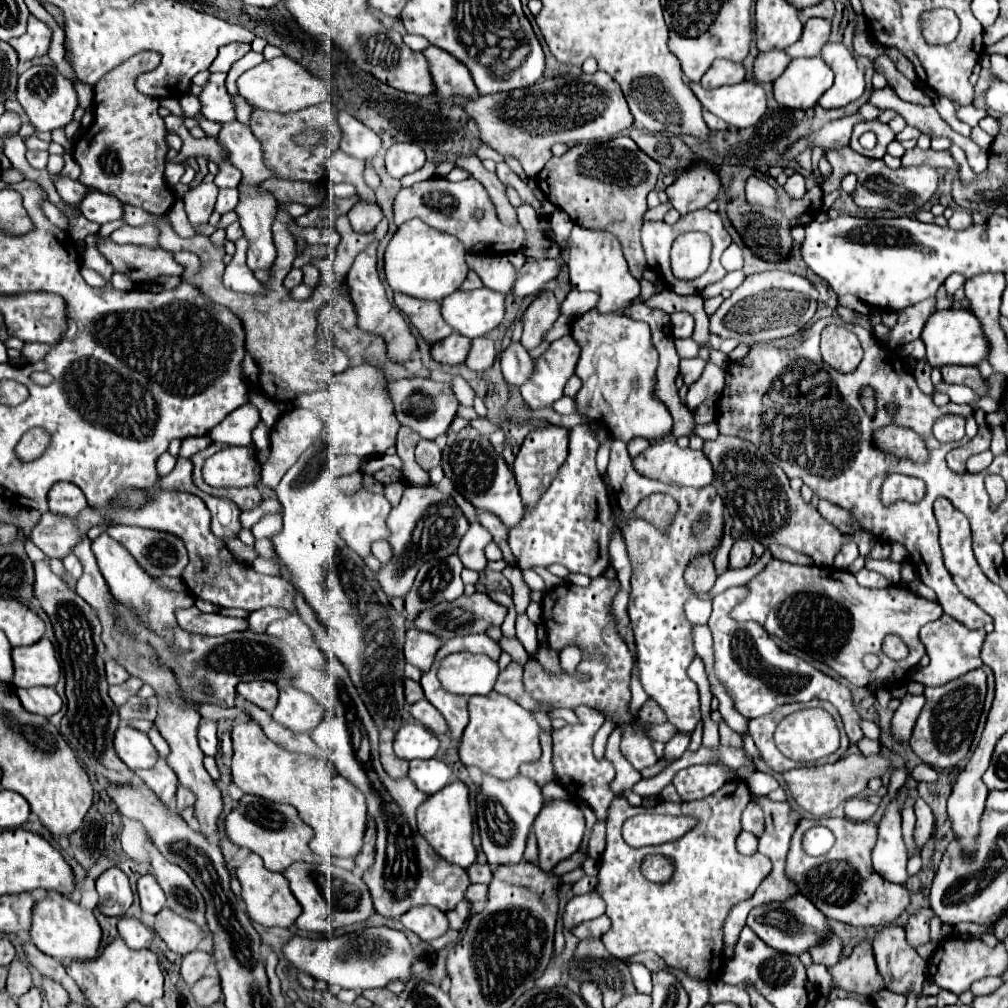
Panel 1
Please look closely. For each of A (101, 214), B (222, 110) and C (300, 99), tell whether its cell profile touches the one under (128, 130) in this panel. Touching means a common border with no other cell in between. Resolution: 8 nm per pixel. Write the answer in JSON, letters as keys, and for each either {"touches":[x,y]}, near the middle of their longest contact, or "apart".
{"A":{"touches":[107,194]},"B":"apart","C":"apart"}

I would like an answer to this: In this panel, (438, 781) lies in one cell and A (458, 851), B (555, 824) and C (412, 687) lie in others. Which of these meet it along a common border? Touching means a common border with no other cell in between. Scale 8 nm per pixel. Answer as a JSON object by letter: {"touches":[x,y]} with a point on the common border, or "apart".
{"A":{"touches":[440,788]},"B":"apart","C":"apart"}

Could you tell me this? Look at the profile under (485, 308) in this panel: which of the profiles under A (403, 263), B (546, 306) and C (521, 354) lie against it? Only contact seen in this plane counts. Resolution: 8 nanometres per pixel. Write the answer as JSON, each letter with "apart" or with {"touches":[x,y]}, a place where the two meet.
{"A":{"touches":[449,293]},"B":"apart","C":"apart"}

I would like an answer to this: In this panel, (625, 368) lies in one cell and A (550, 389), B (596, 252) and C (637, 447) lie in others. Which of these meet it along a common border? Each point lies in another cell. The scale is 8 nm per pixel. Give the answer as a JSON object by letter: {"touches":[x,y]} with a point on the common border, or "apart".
{"A":{"touches":[579,351]},"B":{"touches":[606,313]},"C":{"touches":[640,437]}}

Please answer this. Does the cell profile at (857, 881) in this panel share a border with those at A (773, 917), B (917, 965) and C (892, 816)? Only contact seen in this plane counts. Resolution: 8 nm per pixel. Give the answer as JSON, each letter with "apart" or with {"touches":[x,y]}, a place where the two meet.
{"A":{"touches":[813,904]},"B":{"touches":[885,925]},"C":{"touches":[872,864]}}

